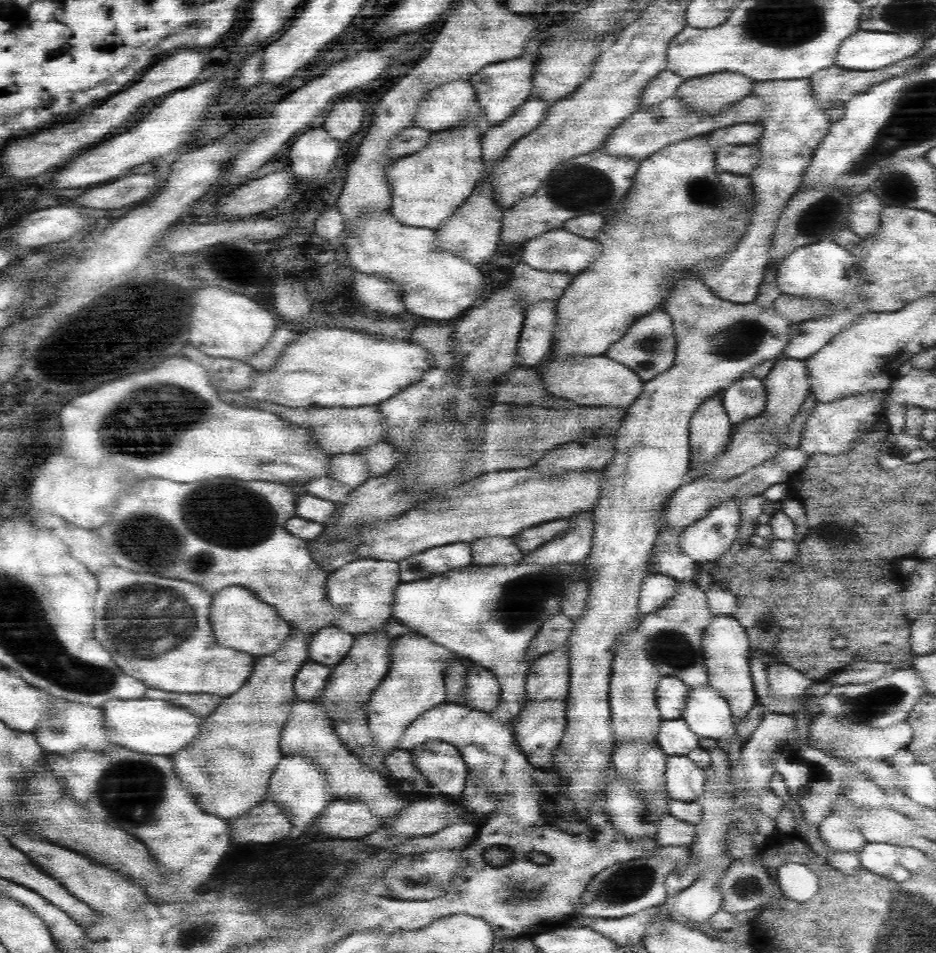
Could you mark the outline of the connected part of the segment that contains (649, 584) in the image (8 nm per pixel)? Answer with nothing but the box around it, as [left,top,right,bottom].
[640,574,678,614]

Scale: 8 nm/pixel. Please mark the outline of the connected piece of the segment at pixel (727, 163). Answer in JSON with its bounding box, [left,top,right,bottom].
[716,144,760,176]

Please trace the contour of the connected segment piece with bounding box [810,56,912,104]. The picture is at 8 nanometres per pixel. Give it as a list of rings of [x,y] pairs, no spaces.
[[[912,56],[894,62],[882,70],[866,70],[866,72],[854,72],[854,70],[842,70],[838,66],[820,70],[818,74],[814,74],[812,80],[812,90],[816,94],[816,100],[820,100],[824,104],[824,100],[850,100],[854,98],[854,88],[860,92],[870,90],[872,86],[886,82],[888,78],[902,78],[904,74],[908,74],[908,68],[912,68],[910,64]]]

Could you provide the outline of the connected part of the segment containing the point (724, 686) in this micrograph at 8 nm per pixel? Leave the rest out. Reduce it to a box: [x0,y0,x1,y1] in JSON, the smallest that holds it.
[702,616,758,734]

